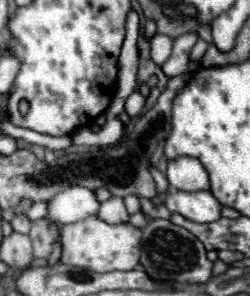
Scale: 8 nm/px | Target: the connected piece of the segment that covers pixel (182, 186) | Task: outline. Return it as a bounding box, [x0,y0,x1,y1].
[166,156,210,192]

